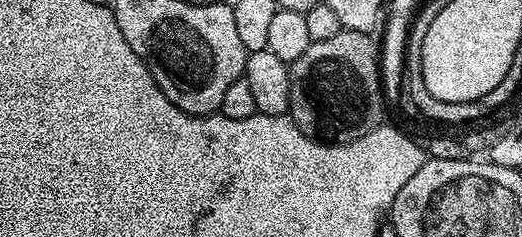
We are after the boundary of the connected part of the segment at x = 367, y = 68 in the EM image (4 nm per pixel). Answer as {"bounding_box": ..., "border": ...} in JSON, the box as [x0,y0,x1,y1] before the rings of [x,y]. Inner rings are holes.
{"bounding_box":[288,30,387,144],"border":[[[342,30],[323,42],[318,40],[307,46],[303,54],[289,65],[291,78],[291,98],[288,115],[313,140],[331,144],[346,144],[357,140],[363,134],[382,127],[385,116],[387,97],[381,82],[381,62],[379,59],[378,41],[367,32],[351,32]]]}

